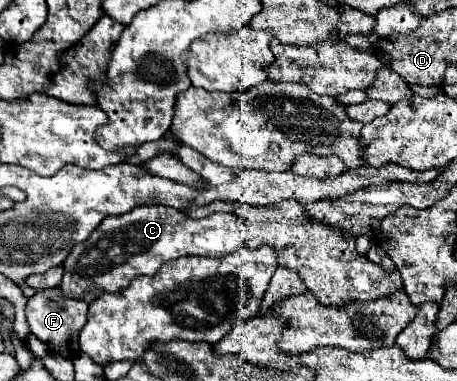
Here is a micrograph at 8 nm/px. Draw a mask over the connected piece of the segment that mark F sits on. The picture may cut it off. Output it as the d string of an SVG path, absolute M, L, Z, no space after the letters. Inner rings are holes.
M59 287L41 289L33 297L27 299L25 313L27 313L29 329L37 335L37 339L41 339L49 347L49 351L59 353L61 357L69 357L69 359L77 357L77 353L79 353L79 349L77 349L79 331L87 321L87 303L85 301L65 297ZM63 347L75 347L75 349L63 349Z

